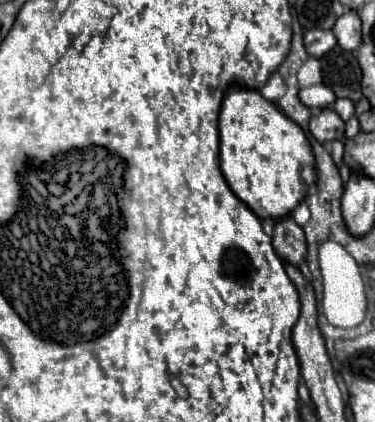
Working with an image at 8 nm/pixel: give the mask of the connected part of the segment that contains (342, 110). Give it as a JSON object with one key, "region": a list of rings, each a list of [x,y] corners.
{"region":[[[349,98],[337,100],[335,106],[333,106],[333,110],[343,118],[343,122],[347,122],[351,116],[355,116],[355,106],[353,106],[353,102]]]}

